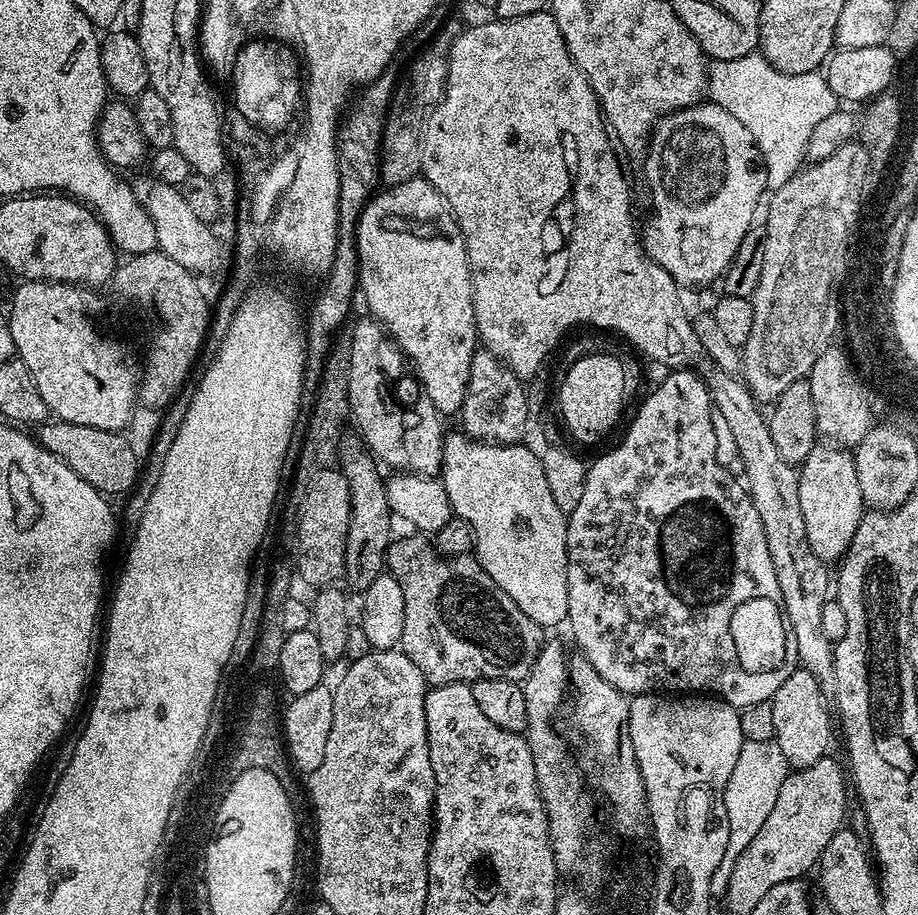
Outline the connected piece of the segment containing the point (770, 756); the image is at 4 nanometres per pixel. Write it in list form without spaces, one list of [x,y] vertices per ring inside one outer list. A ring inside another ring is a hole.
[[[744,741],[738,754],[738,763],[730,773],[730,782],[726,782],[724,791],[726,814],[730,818],[730,842],[718,870],[714,870],[714,878],[710,878],[713,897],[723,897],[730,882],[732,864],[742,854],[742,850],[746,850],[746,846],[754,842],[754,834],[762,830],[762,822],[766,822],[770,810],[774,810],[774,802],[778,802],[778,790],[782,790],[782,782],[788,777],[789,771],[789,762],[775,742]]]

